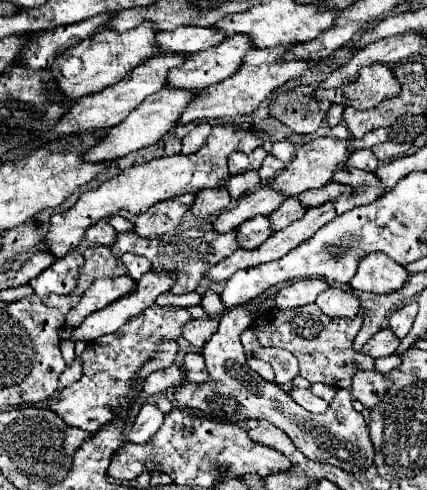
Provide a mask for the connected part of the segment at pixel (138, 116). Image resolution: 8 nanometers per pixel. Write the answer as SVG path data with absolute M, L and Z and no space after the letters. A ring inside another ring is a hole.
M169 87L169 89L163 89L155 95L151 95L145 103L141 103L135 111L131 111L123 123L115 125L111 129L111 133L97 147L87 151L85 159L91 159L93 163L111 161L111 159L125 157L137 149L155 145L163 135L167 135L171 129L175 129L179 125L179 115L183 113L183 107L187 107L187 103L191 99L195 99L197 95L199 95L199 91L179 91L179 87Z

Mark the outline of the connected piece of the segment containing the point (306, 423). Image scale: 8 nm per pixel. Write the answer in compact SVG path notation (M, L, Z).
M265 293L265 301L257 305L243 305L229 309L223 319L219 321L217 333L205 343L203 357L205 365L209 369L209 381L207 385L193 385L193 383L181 383L175 387L175 401L181 409L193 409L201 411L205 415L211 415L211 419L223 419L225 423L239 423L249 419L263 419L271 425L279 427L289 435L289 439L295 443L295 447L307 455L311 461L329 463L335 467L341 467L347 473L361 473L367 467L373 465L373 443L369 437L369 427L361 413L353 409L353 399L349 389L337 389L333 401L329 403L329 409L321 415L313 415L305 411L301 405L297 405L289 393L285 393L275 383L265 381L261 375L255 375L243 353L243 345L239 341L241 333L251 327L255 319L255 311L263 309L267 311L273 307L273 293Z

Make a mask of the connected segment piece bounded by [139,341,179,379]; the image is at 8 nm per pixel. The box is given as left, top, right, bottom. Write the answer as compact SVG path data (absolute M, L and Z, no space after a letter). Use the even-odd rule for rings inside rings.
M163 341L161 345L159 345L159 353L157 353L157 357L155 357L155 361L149 361L141 371L139 371L139 375L141 375L141 379L145 379L147 375L151 375L153 371L157 371L157 369L163 369L163 367L169 367L173 361L175 361L175 355L177 355L177 343L175 341Z

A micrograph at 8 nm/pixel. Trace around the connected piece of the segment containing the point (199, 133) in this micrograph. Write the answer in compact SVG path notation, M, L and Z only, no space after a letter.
M201 123L201 125L197 125L189 135L183 137L183 151L181 151L181 153L183 153L183 155L197 153L197 151L205 145L209 133L211 133L211 125L209 125L209 123Z

